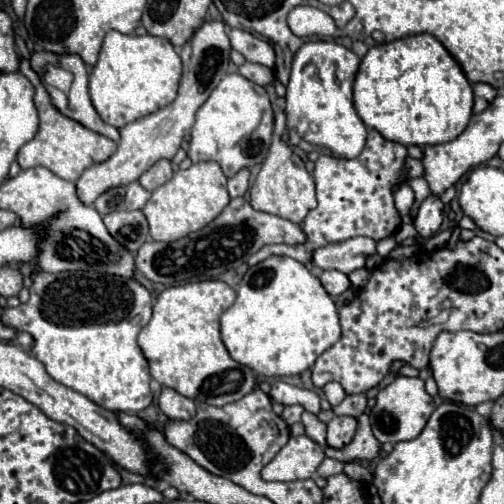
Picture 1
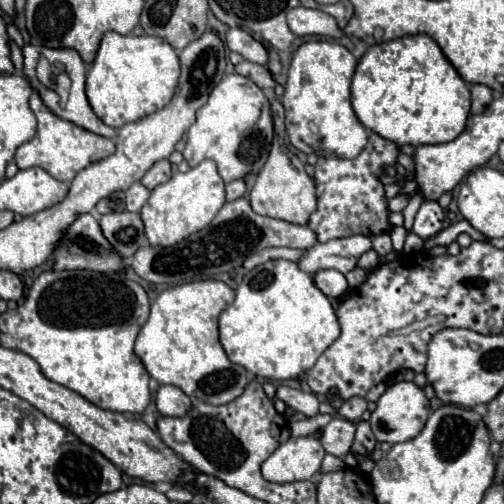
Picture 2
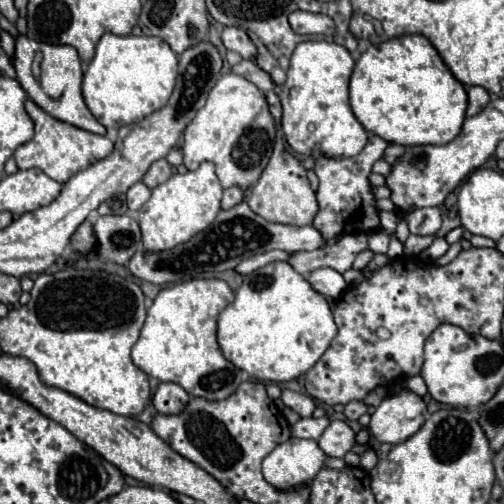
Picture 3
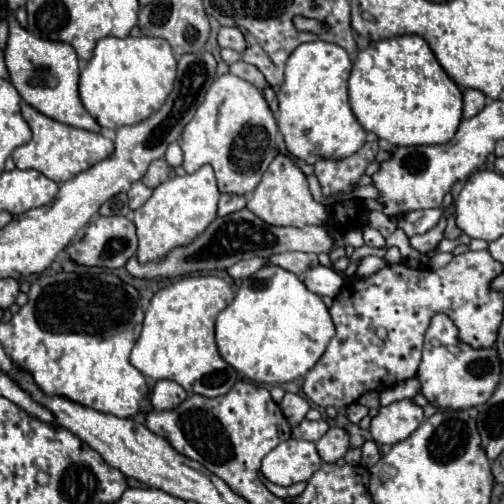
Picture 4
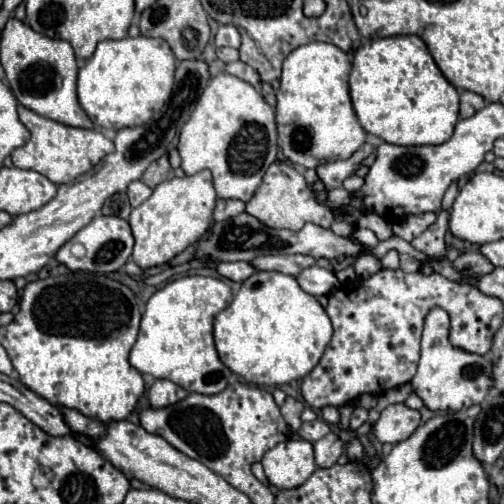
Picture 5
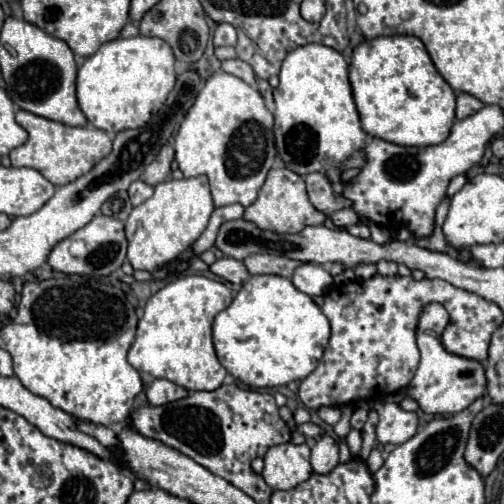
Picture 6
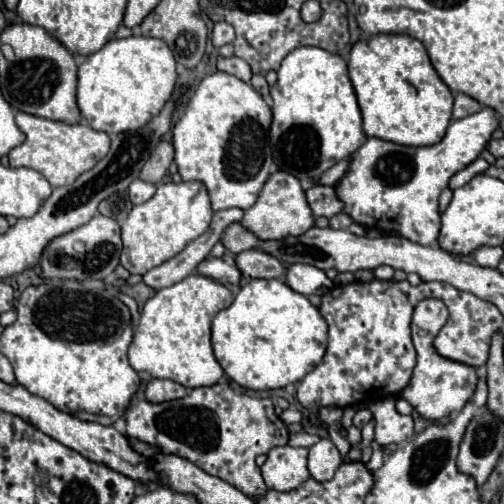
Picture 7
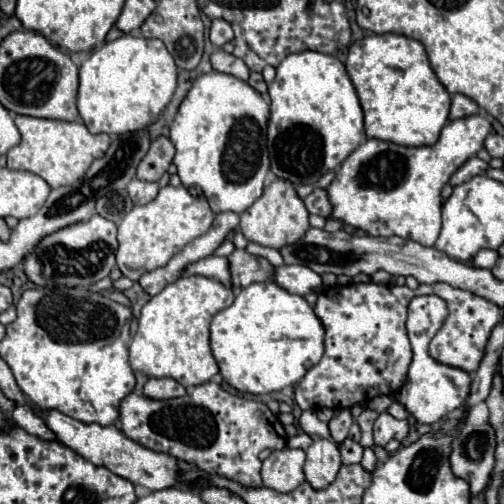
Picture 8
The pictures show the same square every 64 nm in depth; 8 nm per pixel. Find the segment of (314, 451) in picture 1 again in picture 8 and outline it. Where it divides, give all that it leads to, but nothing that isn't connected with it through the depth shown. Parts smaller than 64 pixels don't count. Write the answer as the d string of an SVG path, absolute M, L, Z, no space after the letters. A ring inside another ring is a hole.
M272 450L262 464L262 484L276 492L292 492L304 482L304 450Z

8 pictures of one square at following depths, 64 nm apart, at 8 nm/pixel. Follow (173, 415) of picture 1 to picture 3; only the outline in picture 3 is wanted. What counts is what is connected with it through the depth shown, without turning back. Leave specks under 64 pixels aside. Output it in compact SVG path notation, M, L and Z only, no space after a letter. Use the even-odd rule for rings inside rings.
M160 382L152 396L152 404L160 414L176 414L184 404L188 404L190 396L184 392L182 386L174 382Z

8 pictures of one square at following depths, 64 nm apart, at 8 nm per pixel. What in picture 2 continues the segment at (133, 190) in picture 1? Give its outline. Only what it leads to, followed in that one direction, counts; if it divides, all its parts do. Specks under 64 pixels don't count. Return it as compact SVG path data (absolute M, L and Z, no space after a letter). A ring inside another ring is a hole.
M140 182L132 184L126 190L126 210L128 212L138 212L146 204L148 198L150 198L150 190L146 186L142 186Z

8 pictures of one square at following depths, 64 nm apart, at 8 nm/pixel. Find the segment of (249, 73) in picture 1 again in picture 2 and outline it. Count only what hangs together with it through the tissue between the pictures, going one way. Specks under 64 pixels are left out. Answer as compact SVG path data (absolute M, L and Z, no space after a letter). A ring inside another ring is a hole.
M244 60L244 62L240 62L240 64L236 66L236 72L242 74L242 76L246 76L246 78L250 78L250 80L252 80L256 86L260 86L262 90L276 86L276 82L272 80L272 76L270 76L270 72L268 72L266 66L260 66L260 64L246 62L246 60Z

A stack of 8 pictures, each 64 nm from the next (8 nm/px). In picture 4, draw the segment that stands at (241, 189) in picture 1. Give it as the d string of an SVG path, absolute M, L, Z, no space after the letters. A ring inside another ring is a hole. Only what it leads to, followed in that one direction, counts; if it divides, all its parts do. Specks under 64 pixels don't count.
M222 194L220 202L218 202L218 216L228 216L228 214L234 214L234 212L240 212L244 206L246 206L244 196Z

